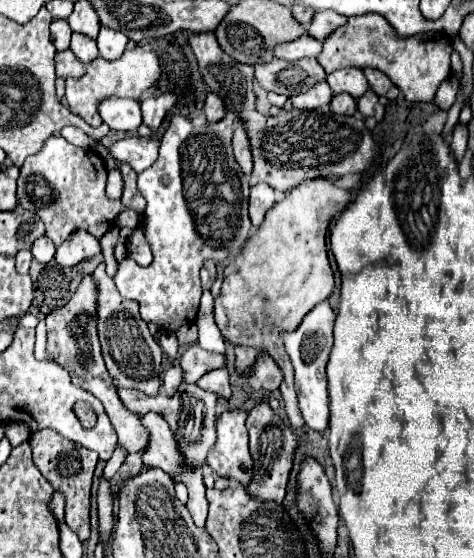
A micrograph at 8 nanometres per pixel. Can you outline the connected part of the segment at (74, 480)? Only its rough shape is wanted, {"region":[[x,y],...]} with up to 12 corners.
{"region":[[52,430],[28,438],[36,468],[66,496],[66,524],[90,538],[96,452]]}

